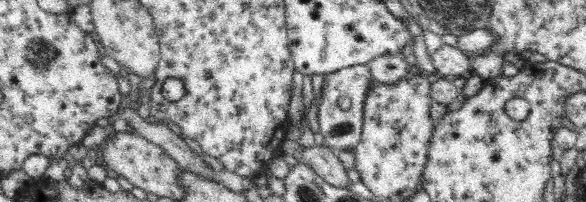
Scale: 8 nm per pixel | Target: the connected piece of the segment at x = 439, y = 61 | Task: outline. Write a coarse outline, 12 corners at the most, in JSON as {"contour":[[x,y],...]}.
{"contour":[[442,44],[431,54],[441,78],[471,71],[472,58]]}

